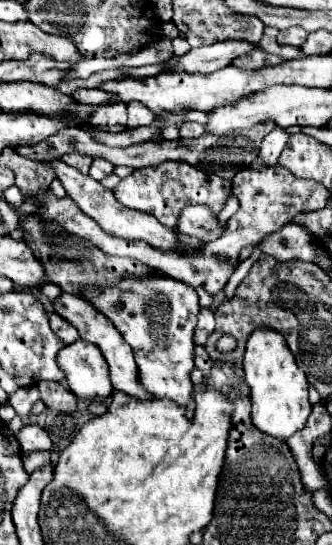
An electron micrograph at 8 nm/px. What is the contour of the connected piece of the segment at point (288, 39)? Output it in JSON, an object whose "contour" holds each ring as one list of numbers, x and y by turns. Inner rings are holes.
{"contour":[[289,27,285,31,279,31,277,35,277,43,279,45,295,45,295,47,301,47,307,39,307,31,301,29,301,27]]}

